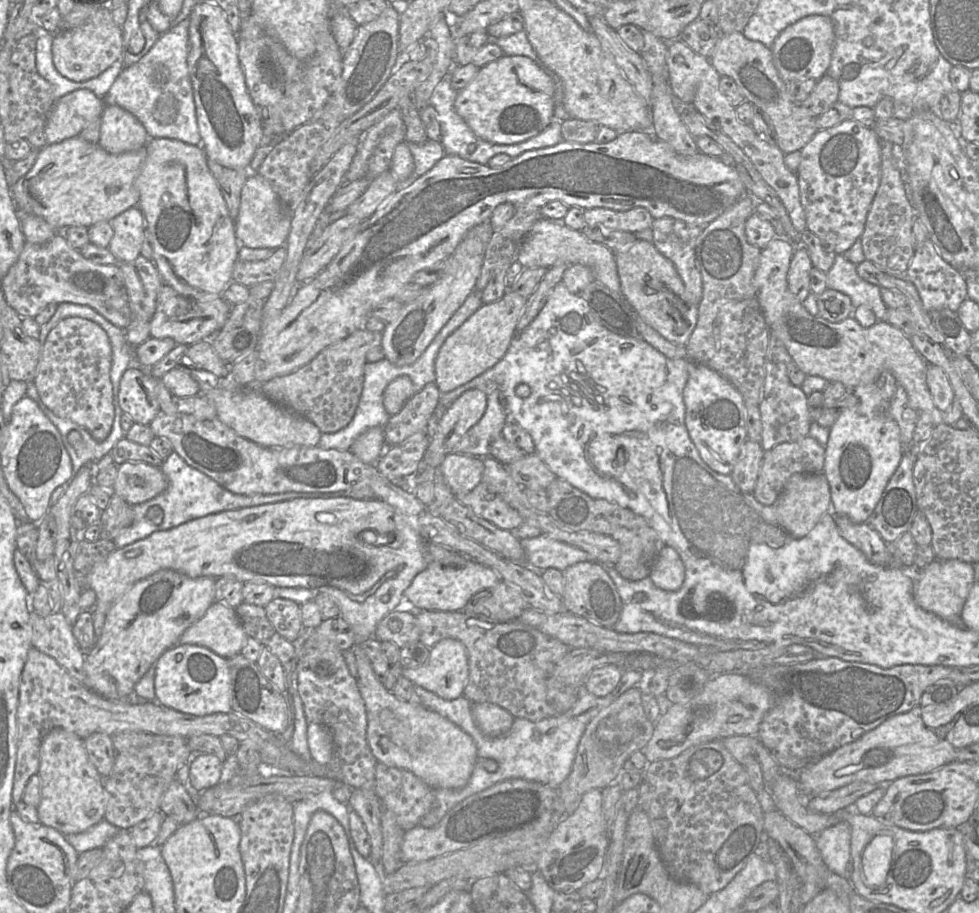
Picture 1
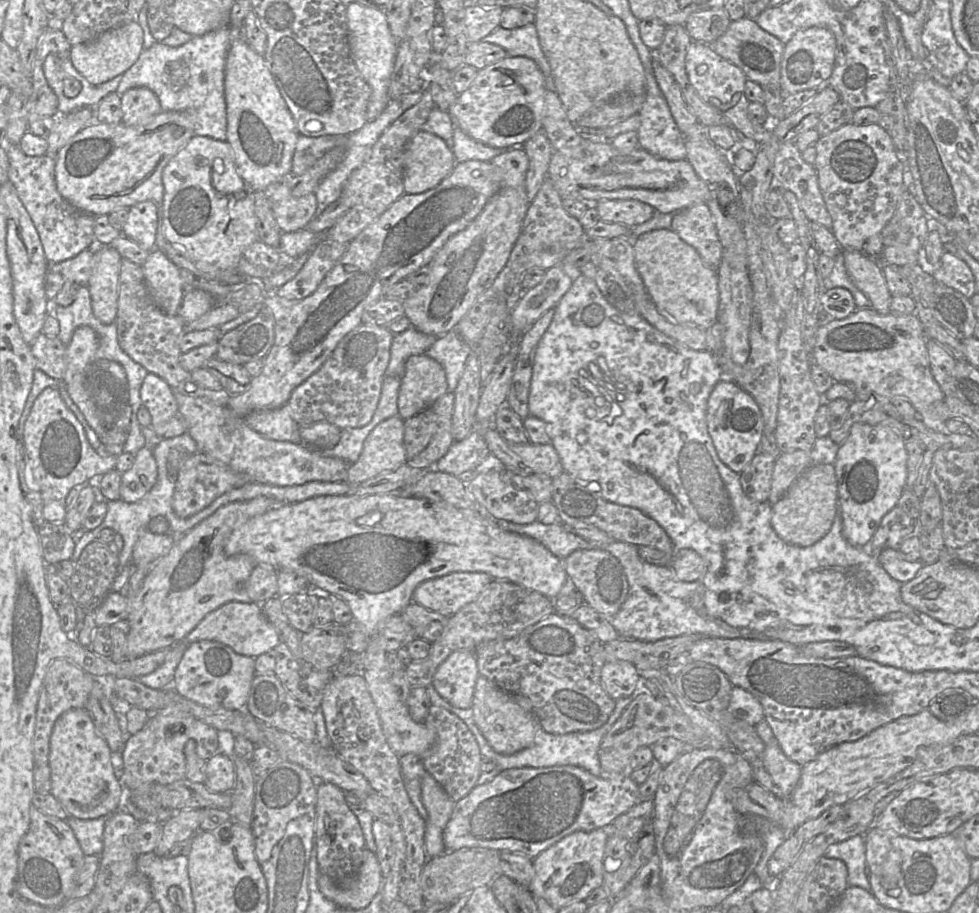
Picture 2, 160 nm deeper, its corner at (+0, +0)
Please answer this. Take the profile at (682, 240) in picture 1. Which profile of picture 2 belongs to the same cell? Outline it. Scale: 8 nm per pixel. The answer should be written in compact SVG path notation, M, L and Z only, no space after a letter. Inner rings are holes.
M707 203L676 212L670 229L695 248L708 268L717 271L723 259L723 246Z

